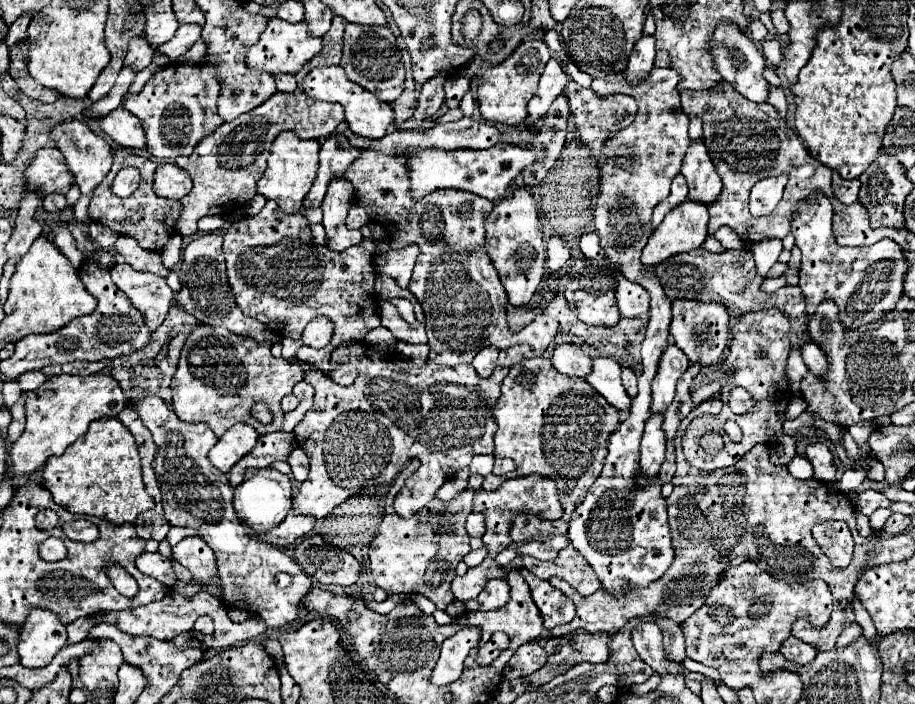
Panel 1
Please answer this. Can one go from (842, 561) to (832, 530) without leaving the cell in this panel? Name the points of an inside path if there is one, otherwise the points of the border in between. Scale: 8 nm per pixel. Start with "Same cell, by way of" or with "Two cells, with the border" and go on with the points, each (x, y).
Same cell, by way of (836, 546)

